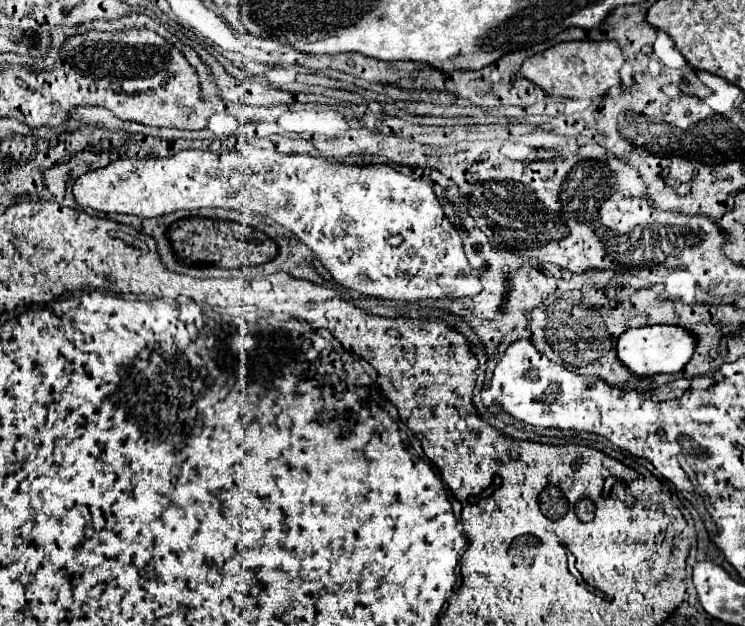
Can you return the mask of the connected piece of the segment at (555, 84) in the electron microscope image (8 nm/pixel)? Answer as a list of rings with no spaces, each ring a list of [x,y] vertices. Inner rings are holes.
[[[572,41],[554,45],[540,55],[528,57],[520,67],[520,75],[542,87],[548,95],[566,99],[592,99],[604,97],[612,87],[620,85],[618,71],[622,65],[624,55],[614,41]]]

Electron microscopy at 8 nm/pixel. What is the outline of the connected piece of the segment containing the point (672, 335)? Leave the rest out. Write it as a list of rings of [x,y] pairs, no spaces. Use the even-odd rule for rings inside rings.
[[[652,325],[628,329],[618,337],[616,357],[628,367],[628,371],[636,377],[652,377],[656,373],[676,373],[690,361],[694,353],[694,335],[678,325]]]

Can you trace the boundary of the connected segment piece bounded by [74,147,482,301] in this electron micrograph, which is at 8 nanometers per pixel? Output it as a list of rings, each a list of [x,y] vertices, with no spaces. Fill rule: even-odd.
[[[254,147],[232,153],[190,149],[164,159],[142,159],[140,163],[150,163],[150,177],[134,179],[134,159],[120,159],[102,169],[84,173],[74,183],[76,203],[80,207],[92,207],[104,213],[128,213],[136,217],[160,217],[180,209],[200,207],[220,207],[248,215],[268,215],[292,231],[320,259],[338,285],[354,289],[364,297],[420,301],[474,297],[482,291],[482,283],[472,275],[472,267],[464,255],[462,239],[444,215],[432,187],[424,181],[416,181],[398,173],[390,165],[358,167],[326,157],[282,155],[274,149]]]

